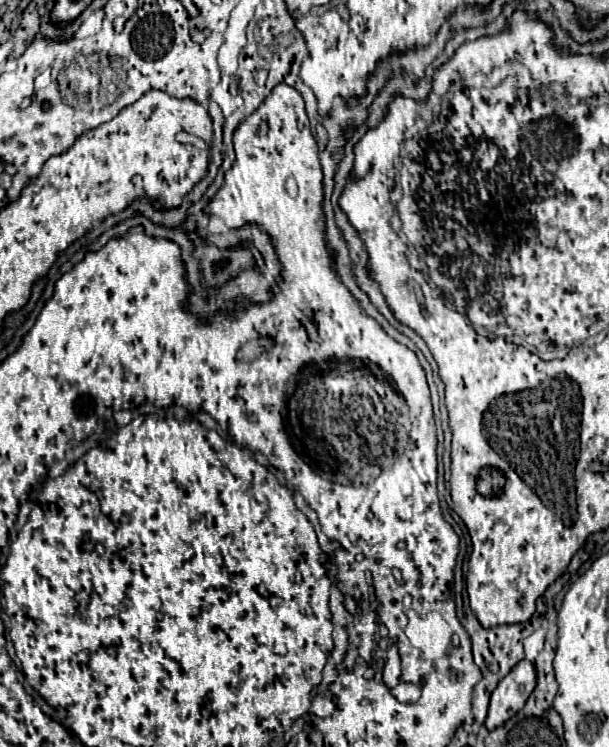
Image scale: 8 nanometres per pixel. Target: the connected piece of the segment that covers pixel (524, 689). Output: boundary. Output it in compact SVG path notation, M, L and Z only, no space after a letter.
M528 660L518 662L508 676L500 680L496 690L490 698L490 710L486 718L486 728L494 730L502 726L506 720L510 720L522 706L526 704L528 696L532 694L536 686L536 672L534 664Z

